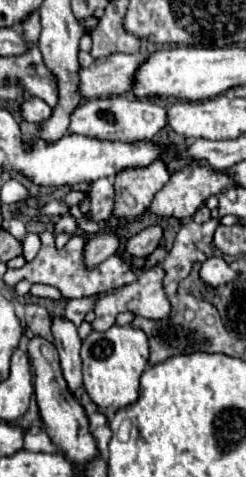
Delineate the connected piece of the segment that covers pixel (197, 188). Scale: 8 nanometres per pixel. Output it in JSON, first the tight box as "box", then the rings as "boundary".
{"box":[150,164,230,218],"boundary":[[[190,164],[170,176],[166,186],[154,196],[150,204],[150,212],[162,218],[188,218],[206,202],[208,196],[222,192],[228,184],[230,184],[230,178],[226,174],[206,168],[206,164]]]}

